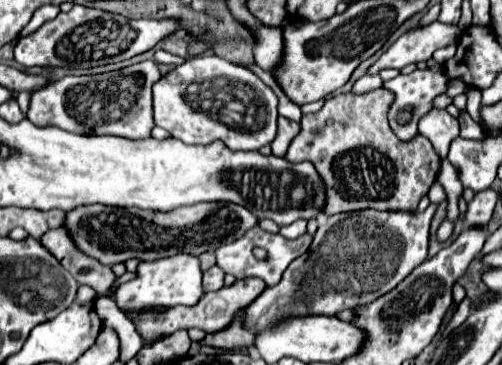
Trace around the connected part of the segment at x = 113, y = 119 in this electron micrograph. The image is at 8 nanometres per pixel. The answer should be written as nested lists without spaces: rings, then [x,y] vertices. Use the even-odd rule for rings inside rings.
[[[143,61],[121,71],[63,77],[41,87],[31,95],[27,119],[39,127],[59,127],[79,135],[119,135],[127,139],[145,139],[153,129],[151,87],[161,79],[155,61]]]

